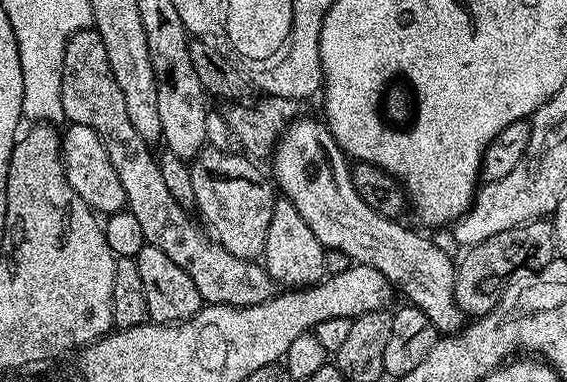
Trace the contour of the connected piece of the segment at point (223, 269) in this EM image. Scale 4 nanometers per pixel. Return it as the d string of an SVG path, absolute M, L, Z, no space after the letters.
M93 28L79 30L66 42L62 102L65 117L71 123L84 124L100 136L108 152L108 160L112 160L112 168L116 168L120 184L124 184L125 209L136 216L147 243L160 248L172 264L180 264L180 268L192 276L192 284L196 284L196 292L200 292L203 303L251 306L274 297L276 283L265 265L249 258L232 256L232 252L225 250L217 238L203 229L197 217L186 215L187 207L169 192L161 175L159 159L154 154L150 155L151 147L139 136L136 128L132 128L132 120L128 120L128 104L124 104L116 76L112 76L112 64L108 64L108 52L104 52L104 40L100 40L98 31Z

